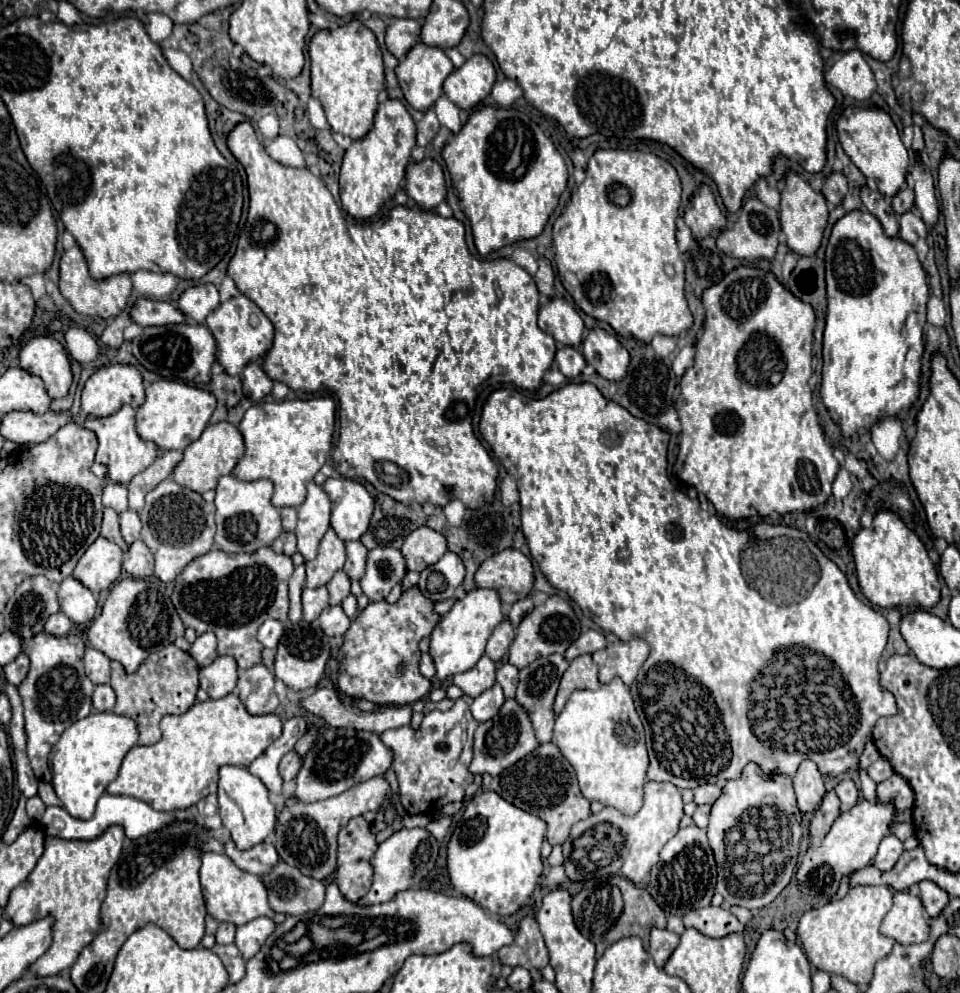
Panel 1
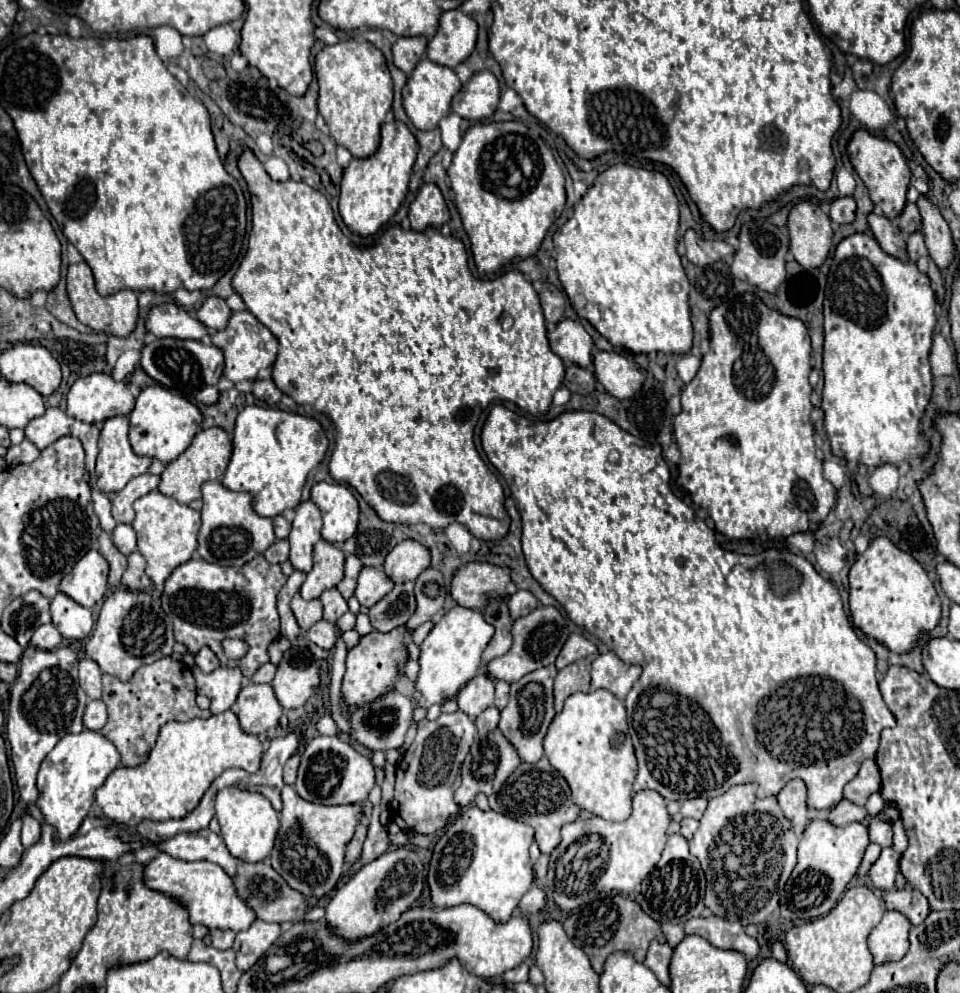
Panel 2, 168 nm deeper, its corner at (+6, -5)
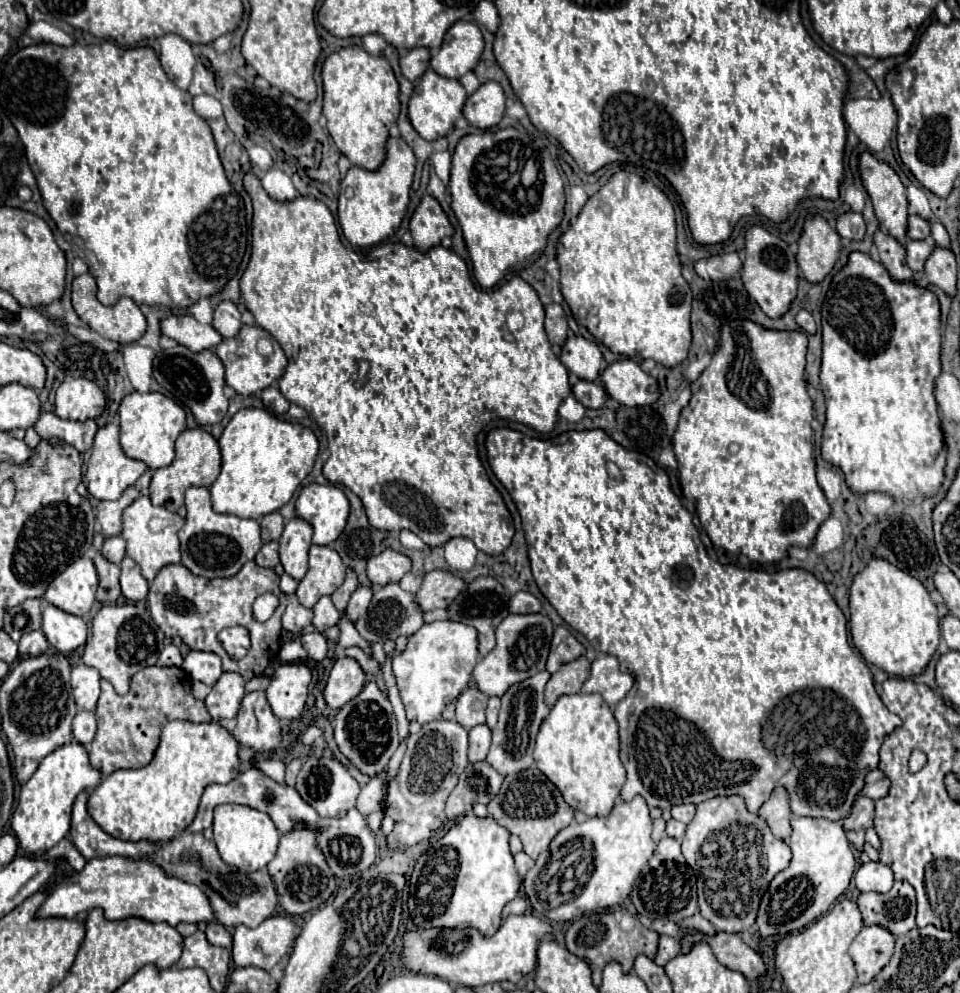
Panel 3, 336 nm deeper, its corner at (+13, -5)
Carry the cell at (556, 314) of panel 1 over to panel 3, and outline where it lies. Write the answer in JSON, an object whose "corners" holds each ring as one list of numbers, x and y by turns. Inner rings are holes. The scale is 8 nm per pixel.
{"corners":[[569,336,567,342,561,346,559,358,579,380,595,382,603,372,601,350,595,342,587,342,581,336]]}

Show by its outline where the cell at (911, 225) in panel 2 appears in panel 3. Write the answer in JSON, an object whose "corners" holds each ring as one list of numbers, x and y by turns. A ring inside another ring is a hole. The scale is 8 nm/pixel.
{"corners":[[911,214,909,216,909,238,911,240,925,240,929,234,931,234,931,228,929,228,929,222,923,220,921,216,917,214]]}

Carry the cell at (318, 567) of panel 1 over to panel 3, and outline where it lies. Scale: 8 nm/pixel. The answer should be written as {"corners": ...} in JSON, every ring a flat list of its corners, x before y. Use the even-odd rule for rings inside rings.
{"corners":[[311,546,309,572,299,582,297,598,305,608,313,608,321,596,331,596,345,580,345,564,331,546]]}

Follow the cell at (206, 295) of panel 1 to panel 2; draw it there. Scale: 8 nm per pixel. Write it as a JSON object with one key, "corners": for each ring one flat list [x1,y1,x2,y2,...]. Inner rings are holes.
{"corners":[[210,296,204,300,204,304,196,310,196,318,208,328,208,330,222,330,230,318,232,310,226,306,226,302,218,296]]}

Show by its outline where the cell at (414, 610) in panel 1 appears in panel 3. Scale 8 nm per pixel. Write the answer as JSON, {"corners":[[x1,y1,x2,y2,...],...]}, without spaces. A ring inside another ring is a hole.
{"corners":[[339,658,329,674,323,698,329,708,341,708,351,698,355,698,365,684,365,674,353,658]]}

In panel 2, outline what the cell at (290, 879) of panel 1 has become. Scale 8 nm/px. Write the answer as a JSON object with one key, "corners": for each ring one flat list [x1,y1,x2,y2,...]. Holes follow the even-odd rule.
{"corners":[[242,862,238,866,234,882,236,882,238,896,242,900,246,900,246,904,250,908,254,908,258,920,264,920,264,922,298,922,298,920,304,920,304,916,308,914,306,898,302,894,298,894,298,890,290,888,288,882,268,862,256,862,256,864]]}

